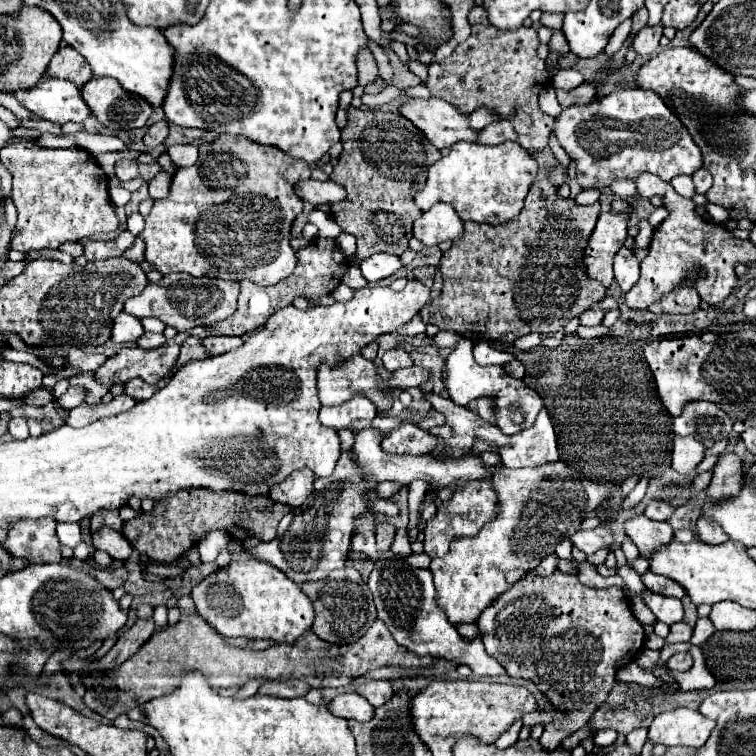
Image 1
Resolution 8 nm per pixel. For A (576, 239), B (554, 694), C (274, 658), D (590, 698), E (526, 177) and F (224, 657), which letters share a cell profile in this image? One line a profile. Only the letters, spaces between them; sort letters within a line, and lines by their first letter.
A
B D
C F
E

